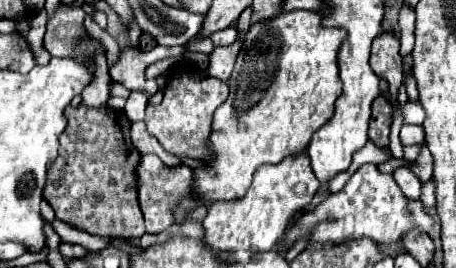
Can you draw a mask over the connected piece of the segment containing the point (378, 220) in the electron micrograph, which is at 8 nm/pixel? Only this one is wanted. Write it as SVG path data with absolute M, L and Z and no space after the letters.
M363 164L351 178L349 182L343 186L343 190L329 194L325 200L321 200L313 210L307 210L299 216L299 220L281 236L281 240L277 240L277 248L283 248L285 252L289 252L293 248L295 242L307 238L307 246L313 244L343 244L349 240L357 240L357 238L371 238L379 248L383 246L397 246L401 242L401 238L405 236L405 232L409 230L419 230L429 234L433 230L433 216L425 212L421 200L413 200L407 198L401 188L397 186L393 174L383 174L375 164Z

